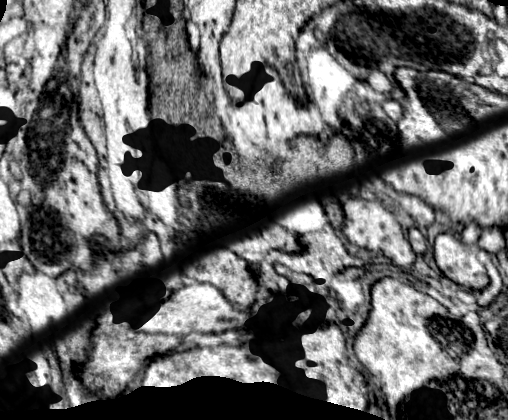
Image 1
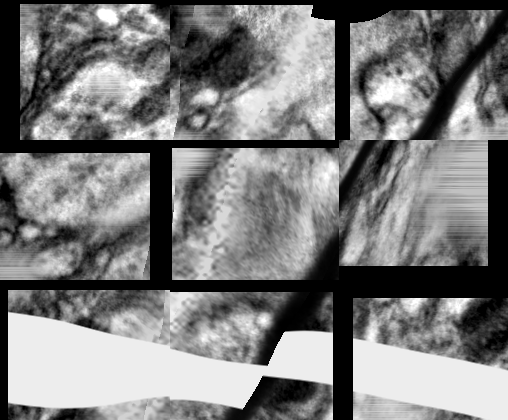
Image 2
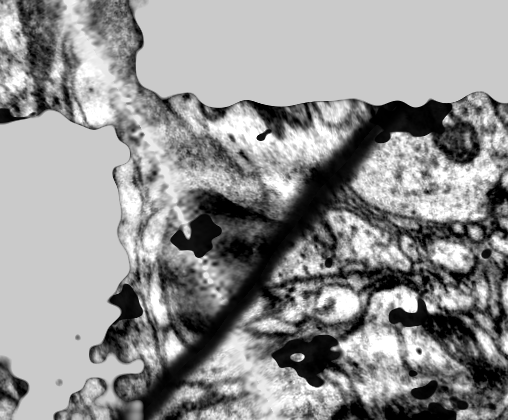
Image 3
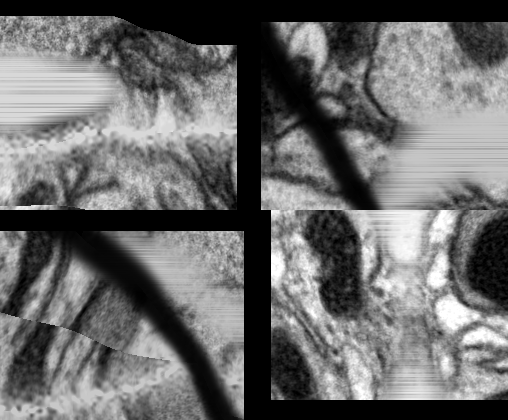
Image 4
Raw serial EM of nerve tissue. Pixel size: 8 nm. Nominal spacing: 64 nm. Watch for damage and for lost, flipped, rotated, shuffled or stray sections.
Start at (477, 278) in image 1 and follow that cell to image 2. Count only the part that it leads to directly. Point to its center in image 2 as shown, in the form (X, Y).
(57, 261)

